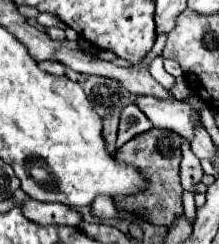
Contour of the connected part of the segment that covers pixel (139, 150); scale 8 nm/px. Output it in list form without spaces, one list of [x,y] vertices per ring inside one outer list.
[[[151,128],[137,138],[131,138],[125,146],[121,146],[115,152],[115,160],[121,164],[133,164],[147,180],[147,186],[139,190],[133,196],[117,196],[113,198],[115,206],[125,212],[139,214],[139,218],[151,222],[151,224],[163,224],[171,226],[175,216],[183,214],[183,204],[181,204],[181,182],[179,182],[179,162],[181,162],[181,136],[169,130],[159,130]]]

